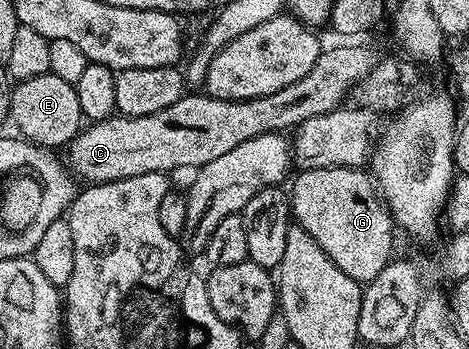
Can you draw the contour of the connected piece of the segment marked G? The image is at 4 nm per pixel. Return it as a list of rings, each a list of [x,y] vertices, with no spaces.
[[[336,167],[307,169],[298,176],[292,180],[291,190],[291,215],[296,226],[311,233],[319,249],[323,249],[347,277],[362,285],[370,283],[395,255],[395,224],[372,174],[360,167]]]

